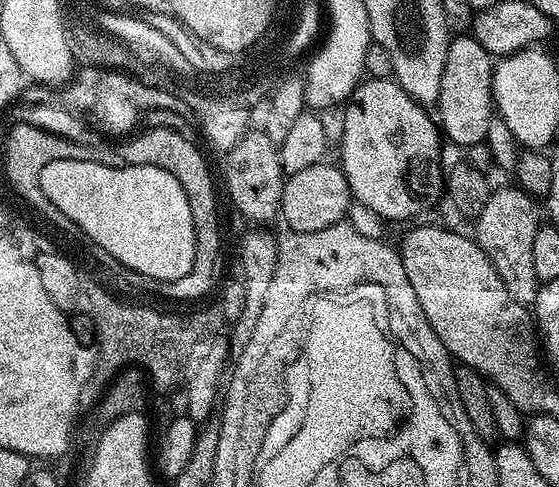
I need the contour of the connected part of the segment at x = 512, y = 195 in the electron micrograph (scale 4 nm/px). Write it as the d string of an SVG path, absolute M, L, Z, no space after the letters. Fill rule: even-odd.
M518 186L496 187L489 202L485 202L481 214L473 220L473 238L481 250L485 250L489 262L493 262L501 282L505 282L505 290L509 290L517 302L528 306L534 305L541 283L537 278L537 270L533 270L533 238L541 223L541 208L535 204L538 204L536 197L530 196Z

